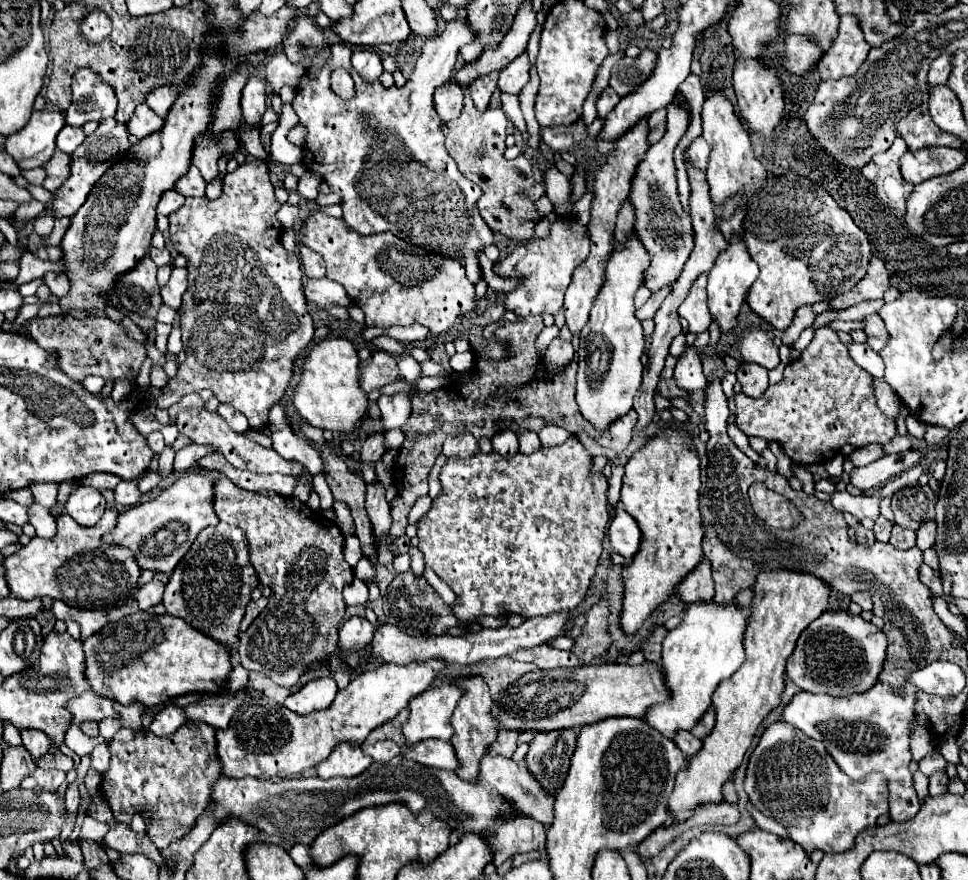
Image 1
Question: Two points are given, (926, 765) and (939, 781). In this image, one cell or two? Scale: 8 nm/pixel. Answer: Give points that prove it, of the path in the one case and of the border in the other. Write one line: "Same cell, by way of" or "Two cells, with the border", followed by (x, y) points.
Two cells, with the border (929, 777), (930, 775), (932, 775), (932, 773), (936, 773), (936, 771), (940, 771), (943, 769), (946, 770)

